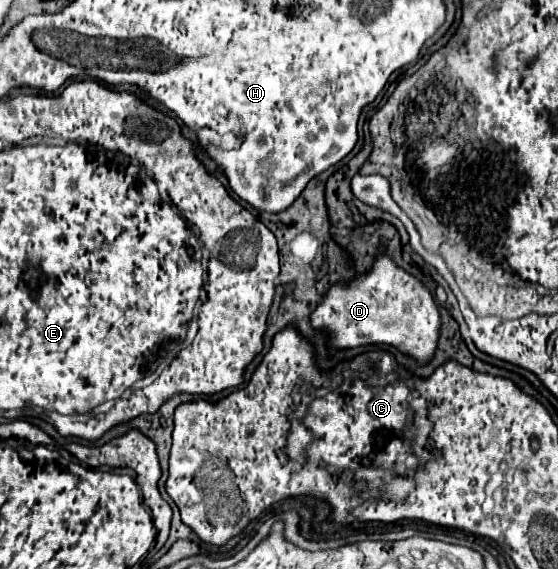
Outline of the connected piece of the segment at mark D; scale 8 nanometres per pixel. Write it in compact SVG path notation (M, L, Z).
M378 255L372 271L348 285L336 285L312 313L312 327L330 331L334 349L366 343L386 343L426 363L436 349L440 315L430 291L410 273L400 269L386 255Z

